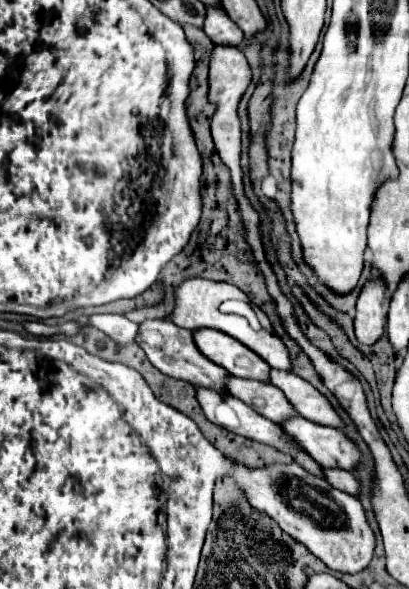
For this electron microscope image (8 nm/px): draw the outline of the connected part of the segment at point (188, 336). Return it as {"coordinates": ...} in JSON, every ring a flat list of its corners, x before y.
{"coordinates":[[148,319,148,321,142,321,140,325,140,331,138,331,138,337,136,337,136,343,144,349,148,361,158,369,162,371,164,375,168,377,174,377,174,379,184,379,192,385,204,385,208,389,218,389,218,391,226,391,224,387,224,377,228,377,228,373,214,365,212,361,204,359,204,355,198,351,198,347,194,345,194,339,192,339,192,331,188,329,180,329,178,325,174,325,172,321,168,319]]}

